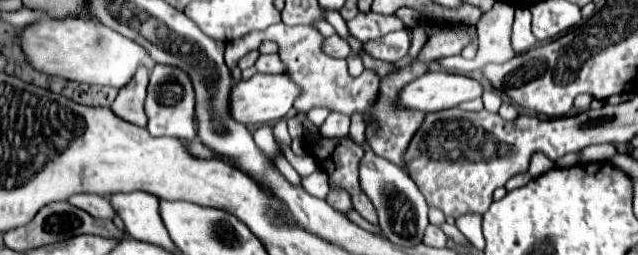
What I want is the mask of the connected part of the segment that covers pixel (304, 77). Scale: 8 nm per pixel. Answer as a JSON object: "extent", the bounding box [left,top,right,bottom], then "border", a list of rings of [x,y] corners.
{"extent":[226,22,379,128],"border":[[[280,22],[280,24],[274,24],[266,30],[262,30],[262,32],[250,32],[250,36],[244,36],[242,40],[232,40],[226,44],[228,68],[234,68],[236,62],[244,54],[258,48],[264,40],[274,40],[278,46],[282,46],[280,58],[288,66],[286,74],[294,76],[294,80],[298,80],[298,84],[302,84],[302,96],[298,98],[298,104],[294,104],[296,112],[308,112],[312,108],[328,108],[330,112],[340,112],[350,118],[358,112],[366,126],[378,128],[378,122],[372,116],[370,108],[378,100],[379,76],[372,70],[366,69],[359,77],[350,76],[346,60],[334,60],[320,52],[320,44],[324,38],[314,26],[286,26]]]}

